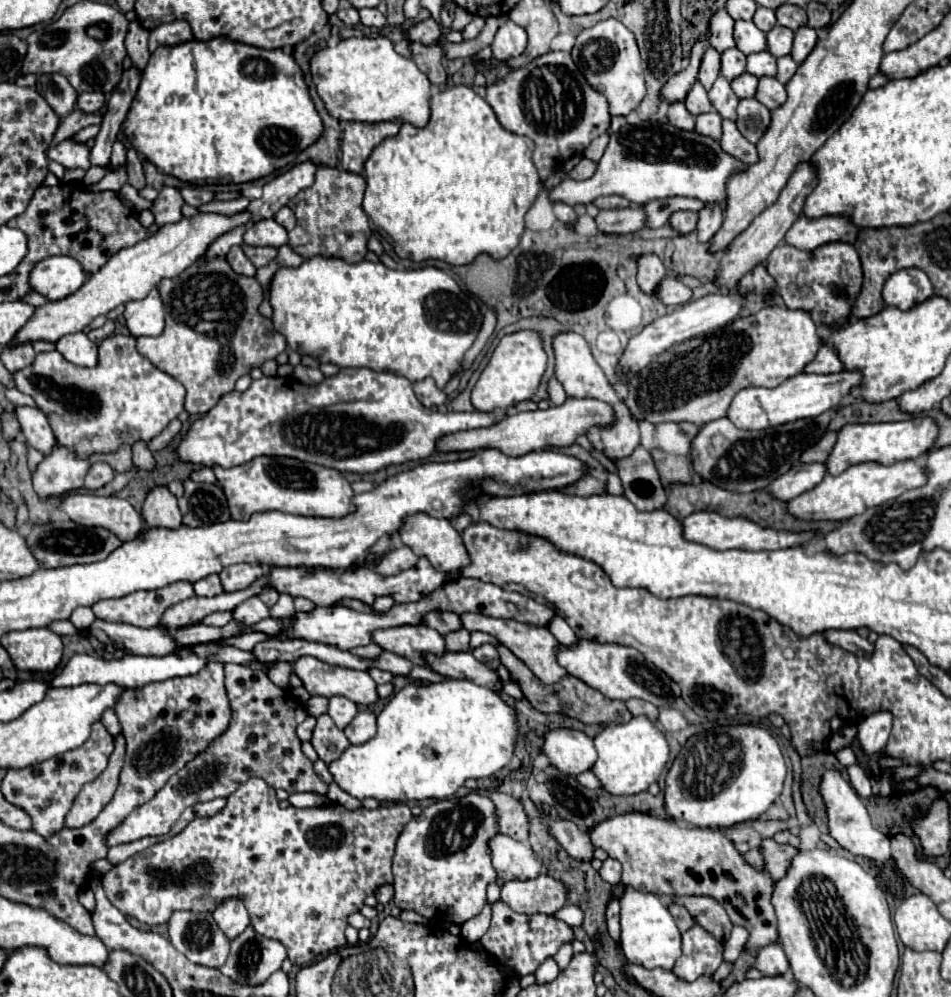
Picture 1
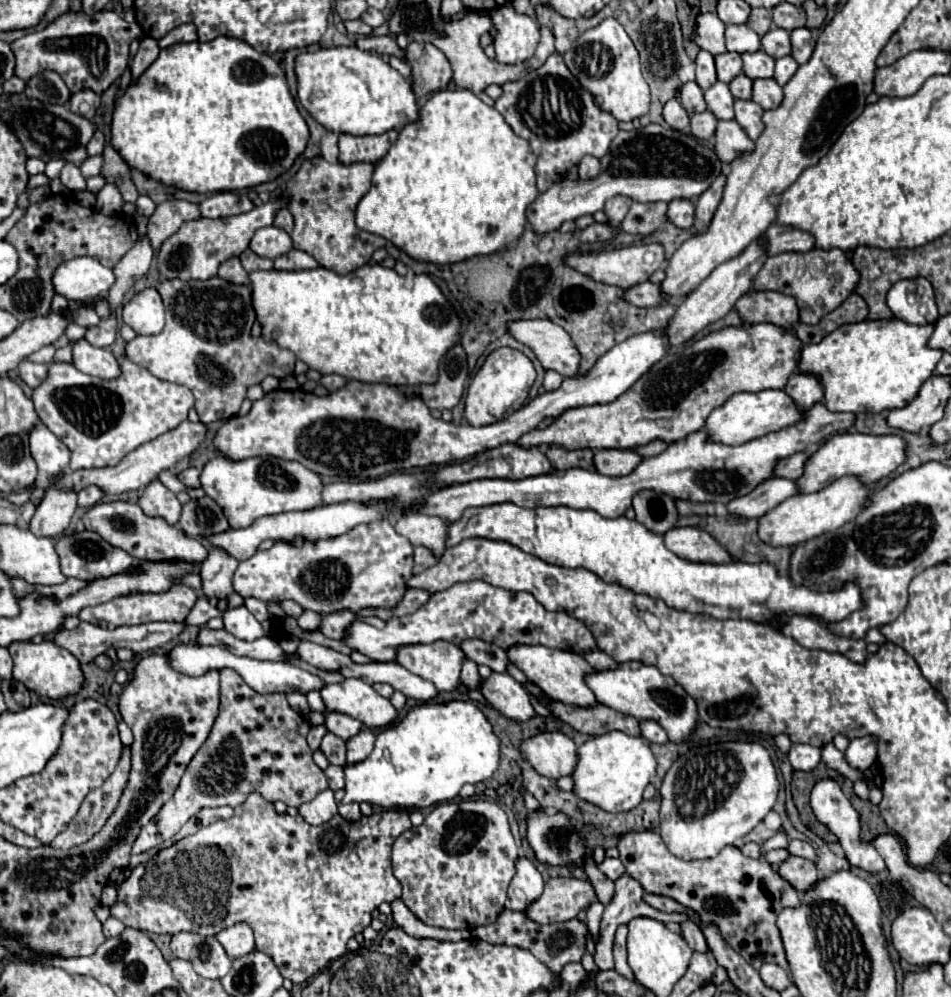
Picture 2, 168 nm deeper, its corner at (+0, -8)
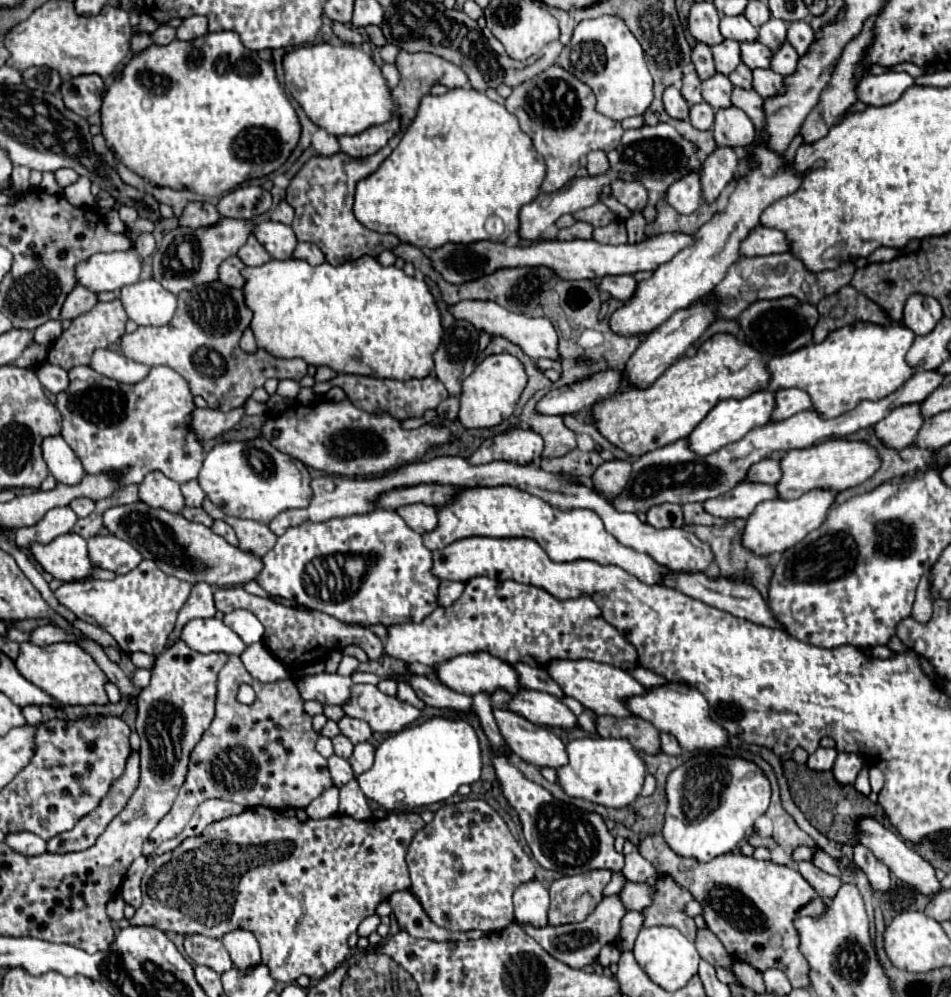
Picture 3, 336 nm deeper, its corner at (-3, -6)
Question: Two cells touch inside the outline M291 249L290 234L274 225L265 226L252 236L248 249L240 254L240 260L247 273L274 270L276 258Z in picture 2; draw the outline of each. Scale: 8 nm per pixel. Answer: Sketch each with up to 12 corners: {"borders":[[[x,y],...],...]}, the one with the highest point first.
{"borders":[[[271,225],[259,228],[248,249],[275,261],[293,249],[290,234]],[[251,249],[240,254],[247,273],[274,270],[274,261]]]}

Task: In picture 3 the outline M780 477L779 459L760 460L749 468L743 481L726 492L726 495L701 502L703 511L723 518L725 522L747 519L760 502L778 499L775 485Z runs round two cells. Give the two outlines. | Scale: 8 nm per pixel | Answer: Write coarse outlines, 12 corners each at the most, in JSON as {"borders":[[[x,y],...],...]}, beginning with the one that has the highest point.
{"borders":[[[760,460],[746,473],[744,482],[776,485],[780,461]],[[741,481],[701,502],[727,522],[747,519],[760,502],[778,499],[775,485]]]}

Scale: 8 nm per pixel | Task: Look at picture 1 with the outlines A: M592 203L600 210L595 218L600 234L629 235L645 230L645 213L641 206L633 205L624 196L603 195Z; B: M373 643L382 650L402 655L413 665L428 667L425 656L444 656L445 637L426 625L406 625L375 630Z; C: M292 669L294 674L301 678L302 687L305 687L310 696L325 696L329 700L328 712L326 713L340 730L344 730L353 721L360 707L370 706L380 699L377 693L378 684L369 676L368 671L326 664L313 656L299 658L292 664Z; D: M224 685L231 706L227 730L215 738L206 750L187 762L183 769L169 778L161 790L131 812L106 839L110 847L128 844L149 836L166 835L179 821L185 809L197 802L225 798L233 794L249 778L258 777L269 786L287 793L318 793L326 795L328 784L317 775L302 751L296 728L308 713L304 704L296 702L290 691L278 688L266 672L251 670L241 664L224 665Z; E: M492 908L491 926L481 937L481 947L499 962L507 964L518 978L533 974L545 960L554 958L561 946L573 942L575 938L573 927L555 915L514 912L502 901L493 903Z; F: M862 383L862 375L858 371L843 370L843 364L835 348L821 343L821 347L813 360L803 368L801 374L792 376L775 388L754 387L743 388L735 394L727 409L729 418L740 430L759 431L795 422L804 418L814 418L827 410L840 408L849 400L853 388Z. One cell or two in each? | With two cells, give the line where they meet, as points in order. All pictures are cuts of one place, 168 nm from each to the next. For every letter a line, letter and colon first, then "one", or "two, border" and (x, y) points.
A: two, border (634, 205), (602, 209), (600, 211)
B: one
C: two, border (328, 699), (332, 695), (342, 695), (348, 697), (359, 707)
D: one
E: one
F: two, border (842, 370), (834, 373), (803, 372)

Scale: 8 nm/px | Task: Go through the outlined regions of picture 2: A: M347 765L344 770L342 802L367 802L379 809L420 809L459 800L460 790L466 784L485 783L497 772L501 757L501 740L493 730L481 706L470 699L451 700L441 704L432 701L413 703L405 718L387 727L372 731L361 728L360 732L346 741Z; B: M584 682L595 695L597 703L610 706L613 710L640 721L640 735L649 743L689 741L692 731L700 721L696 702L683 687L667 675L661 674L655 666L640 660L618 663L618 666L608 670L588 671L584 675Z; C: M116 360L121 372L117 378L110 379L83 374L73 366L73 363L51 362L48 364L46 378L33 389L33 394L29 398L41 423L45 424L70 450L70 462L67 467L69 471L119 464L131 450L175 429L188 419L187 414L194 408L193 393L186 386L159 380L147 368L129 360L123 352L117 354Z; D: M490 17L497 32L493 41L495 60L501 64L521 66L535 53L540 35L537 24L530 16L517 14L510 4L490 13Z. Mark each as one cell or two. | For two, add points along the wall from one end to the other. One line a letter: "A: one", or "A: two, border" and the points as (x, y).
A: two, border (376, 732), (372, 750), (360, 761), (347, 764)
B: two, border (640, 721), (643, 719), (654, 719), (664, 729), (669, 740)
C: one
D: one

